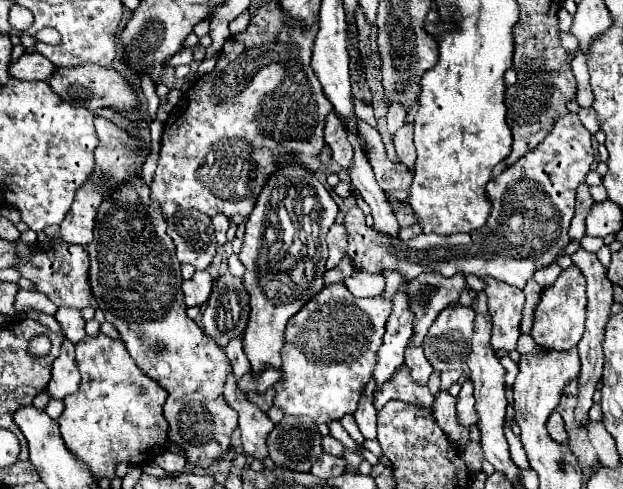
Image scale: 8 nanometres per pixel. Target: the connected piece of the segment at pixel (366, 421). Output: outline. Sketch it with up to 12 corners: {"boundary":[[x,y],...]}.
{"boundary":[[360,400],[354,412],[366,440],[376,440],[376,408],[372,400]]}

